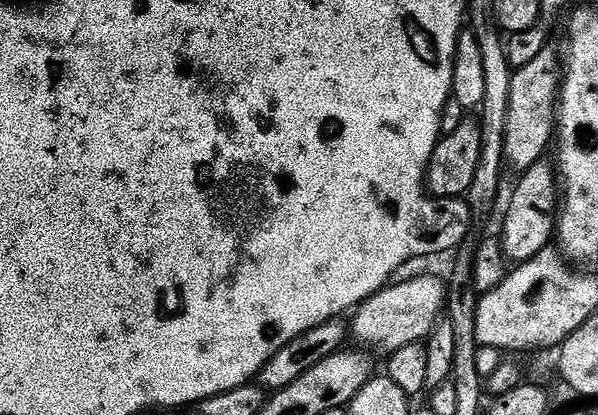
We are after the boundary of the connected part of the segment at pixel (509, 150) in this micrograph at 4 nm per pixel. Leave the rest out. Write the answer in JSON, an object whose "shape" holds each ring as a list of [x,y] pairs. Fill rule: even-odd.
{"shape":[[[545,51],[536,56],[532,63],[522,67],[513,74],[511,91],[508,95],[507,127],[503,135],[503,155],[507,166],[515,169],[515,174],[521,175],[529,171],[537,161],[547,155],[546,148],[551,148],[556,137],[556,106],[560,96],[560,80],[562,65],[560,57],[551,51]]]}

